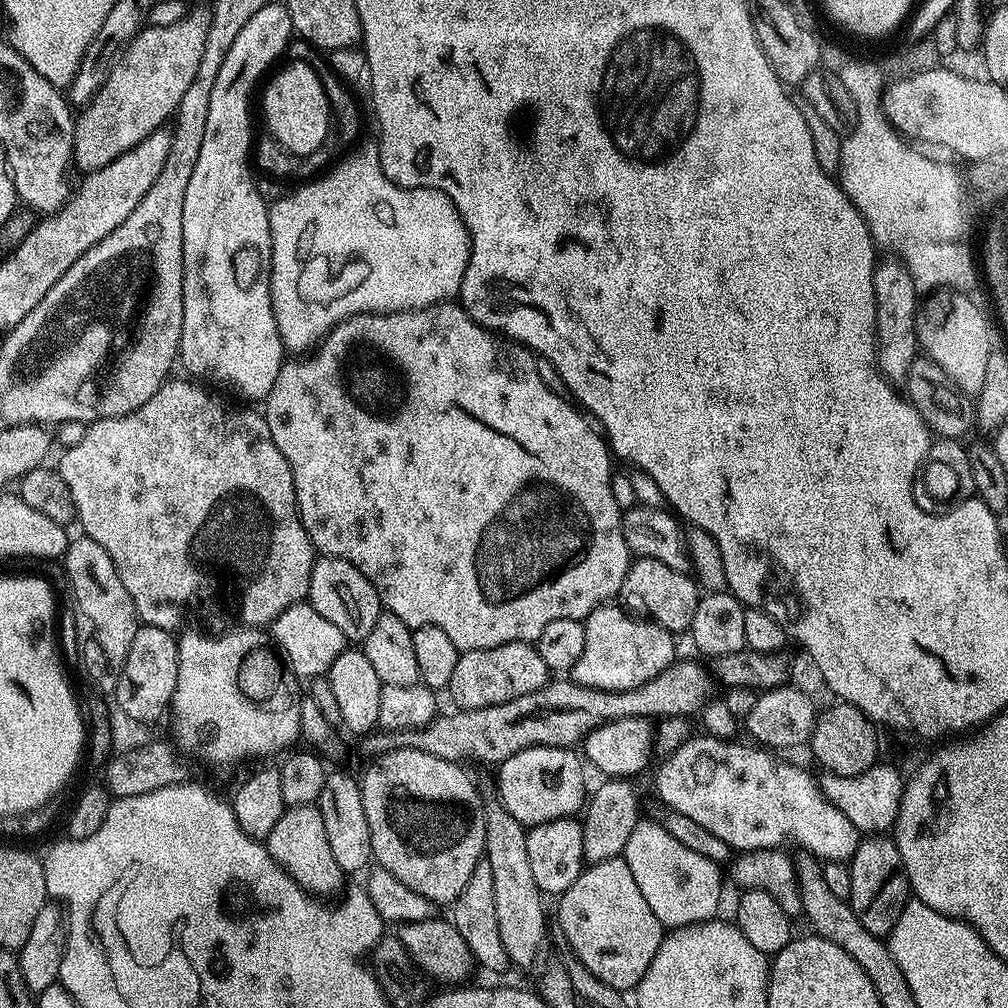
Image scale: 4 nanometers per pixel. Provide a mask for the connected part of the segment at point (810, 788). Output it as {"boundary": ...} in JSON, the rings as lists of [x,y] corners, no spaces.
{"boundary":[[[707,734],[693,735],[684,741],[683,744],[671,749],[667,753],[668,756],[660,764],[660,769],[656,772],[656,792],[660,795],[660,800],[664,803],[665,809],[673,812],[681,812],[686,814],[686,818],[694,818],[694,822],[698,822],[701,826],[706,826],[706,830],[710,830],[710,834],[718,834],[718,838],[722,838],[722,842],[726,842],[737,853],[753,852],[759,848],[780,848],[783,845],[784,835],[789,832],[798,843],[807,848],[815,859],[821,862],[848,862],[851,861],[852,855],[858,850],[862,834],[854,826],[854,822],[850,822],[850,818],[846,818],[846,814],[842,814],[842,810],[838,810],[838,806],[834,806],[822,794],[817,779],[808,772],[803,772],[800,768],[795,768],[792,764],[775,764],[771,760],[767,751],[761,750],[759,747],[751,746],[747,748],[744,744],[736,744],[732,740],[718,740],[714,736]]]}

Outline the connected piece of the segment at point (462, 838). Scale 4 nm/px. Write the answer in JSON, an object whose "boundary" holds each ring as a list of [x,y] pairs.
{"boundary":[[[395,748],[383,752],[371,761],[360,780],[362,806],[366,810],[366,822],[370,826],[370,846],[375,863],[390,870],[398,882],[410,886],[414,894],[422,894],[434,906],[451,906],[462,894],[474,866],[484,856],[486,838],[485,801],[480,801],[480,792],[472,780],[460,769],[455,760],[434,758],[413,748]]]}

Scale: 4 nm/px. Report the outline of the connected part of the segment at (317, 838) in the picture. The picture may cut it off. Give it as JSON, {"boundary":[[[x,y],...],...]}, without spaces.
{"boundary":[[[316,804],[297,808],[285,807],[282,818],[270,830],[266,841],[269,854],[274,857],[288,877],[304,892],[313,898],[332,896],[346,880],[346,874],[338,866],[330,842],[326,839],[326,826]]]}

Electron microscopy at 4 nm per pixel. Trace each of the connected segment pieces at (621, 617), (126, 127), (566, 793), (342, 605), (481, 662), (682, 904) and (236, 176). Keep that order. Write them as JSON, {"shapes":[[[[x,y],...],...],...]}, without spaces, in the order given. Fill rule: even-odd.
{"shapes":[[[[616,606],[596,608],[584,620],[586,644],[582,646],[582,656],[573,666],[570,676],[582,686],[621,692],[642,686],[642,682],[650,682],[650,678],[662,674],[662,670],[674,663],[678,653],[672,641],[675,640],[673,633],[667,632],[661,624],[637,618],[623,607],[612,607]]],[[[207,7],[196,8],[185,11],[184,17],[178,22],[174,22],[170,26],[144,26],[140,31],[128,41],[126,47],[119,53],[118,59],[109,67],[108,76],[102,82],[100,89],[94,94],[92,101],[83,105],[79,109],[78,115],[75,117],[72,125],[72,159],[73,165],[77,164],[81,168],[81,173],[87,174],[98,170],[102,166],[106,166],[110,162],[114,162],[114,158],[118,158],[122,154],[131,152],[134,146],[138,146],[138,142],[145,140],[150,134],[161,131],[165,127],[164,123],[169,123],[172,117],[175,117],[176,107],[182,102],[182,94],[186,94],[190,82],[194,82],[194,74],[198,74],[198,62],[202,62],[202,54],[206,50],[206,36],[212,25],[212,18]]],[[[527,748],[506,758],[498,766],[499,803],[510,814],[514,814],[519,824],[525,826],[575,817],[585,807],[586,791],[584,792],[585,765],[581,757],[576,757],[574,753],[572,748]]],[[[333,556],[313,559],[307,603],[312,604],[314,610],[322,614],[322,618],[334,622],[334,626],[342,630],[344,639],[348,642],[364,641],[366,634],[370,634],[370,629],[374,627],[374,622],[378,622],[382,611],[380,596],[366,574],[362,574],[358,566]]],[[[519,640],[493,648],[461,652],[446,692],[452,695],[457,709],[485,708],[514,702],[514,698],[522,698],[522,694],[534,694],[534,690],[546,686],[549,679],[550,673],[546,662],[542,662],[542,654],[538,654],[531,643]]],[[[641,819],[630,834],[622,853],[638,890],[642,890],[654,918],[665,929],[681,928],[687,924],[703,924],[717,915],[720,908],[720,872],[721,869],[710,858],[682,846],[674,834],[670,834],[655,819]]],[[[269,2],[242,26],[238,38],[234,38],[234,46],[226,54],[222,62],[222,70],[218,70],[218,78],[214,82],[214,90],[210,90],[210,114],[206,114],[206,134],[202,134],[202,150],[198,150],[198,163],[194,165],[194,174],[190,174],[190,182],[186,185],[186,198],[182,202],[182,254],[184,255],[184,301],[182,302],[182,334],[180,335],[180,351],[178,353],[179,367],[184,367],[189,377],[203,382],[205,385],[217,384],[236,396],[245,396],[248,400],[263,401],[270,394],[270,386],[274,386],[274,378],[278,378],[278,370],[286,362],[286,349],[280,340],[278,326],[272,309],[272,295],[270,294],[270,274],[272,273],[272,239],[270,238],[269,205],[264,204],[264,196],[256,189],[256,180],[252,177],[250,167],[250,153],[254,148],[252,136],[252,116],[248,113],[248,99],[252,91],[261,83],[260,75],[267,70],[284,52],[288,39],[293,39],[292,19],[287,8],[280,2]]]]}

